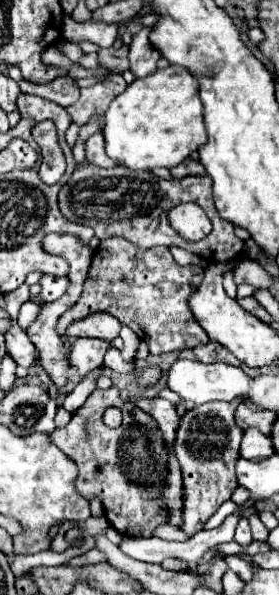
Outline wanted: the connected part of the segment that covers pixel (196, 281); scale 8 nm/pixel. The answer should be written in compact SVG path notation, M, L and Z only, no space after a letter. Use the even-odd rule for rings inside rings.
M105 239L93 255L81 299L75 307L59 317L57 333L63 337L65 329L73 321L103 311L133 329L137 337L149 345L151 355L205 345L209 343L209 337L189 311L189 295L201 285L201 281L203 267L177 265L167 247L151 247L149 251L141 251L141 247L133 247L133 243L129 243L127 239Z

